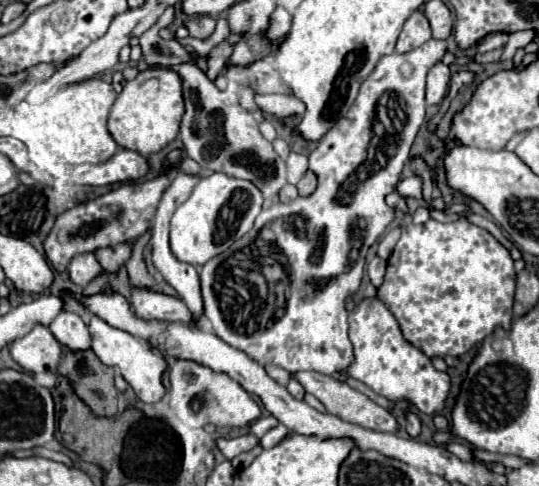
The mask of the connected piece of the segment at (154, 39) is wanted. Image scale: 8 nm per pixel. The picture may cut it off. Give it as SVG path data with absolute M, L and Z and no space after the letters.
M157 25L147 29L139 37L139 45L143 49L143 59L149 65L159 65L159 67L175 67L179 63L189 63L191 57L185 51L185 47L179 41L165 41L157 35Z

